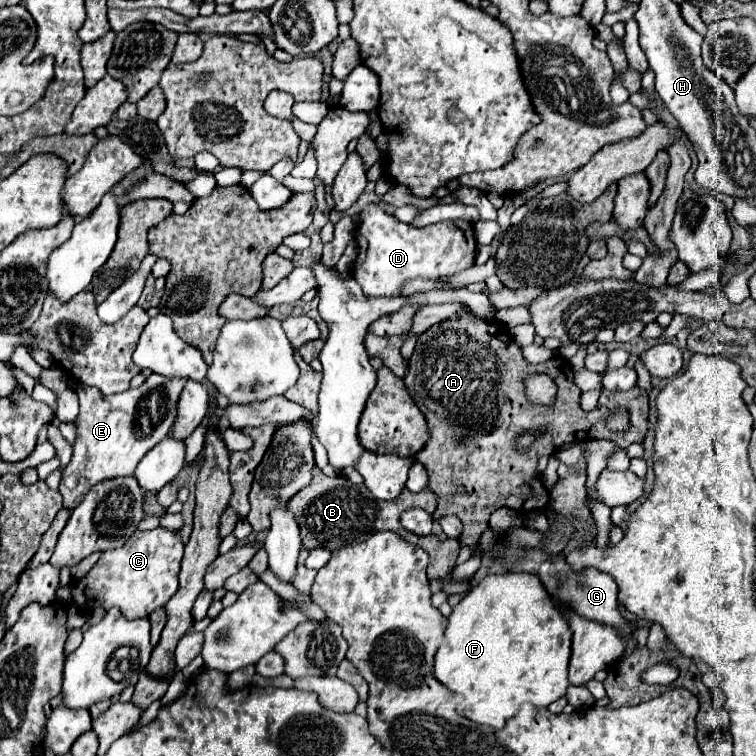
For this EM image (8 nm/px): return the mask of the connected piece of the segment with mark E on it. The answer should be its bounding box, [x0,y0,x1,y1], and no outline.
[60,373,188,509]

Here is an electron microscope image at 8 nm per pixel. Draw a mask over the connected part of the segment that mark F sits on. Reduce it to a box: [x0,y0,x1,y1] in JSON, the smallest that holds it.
[434,573,572,729]

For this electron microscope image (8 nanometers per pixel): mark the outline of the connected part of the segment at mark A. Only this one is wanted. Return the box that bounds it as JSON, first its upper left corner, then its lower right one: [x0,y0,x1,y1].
[404,315,648,545]

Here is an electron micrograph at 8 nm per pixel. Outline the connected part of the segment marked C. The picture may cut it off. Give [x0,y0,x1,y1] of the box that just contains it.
[68,527,184,619]

